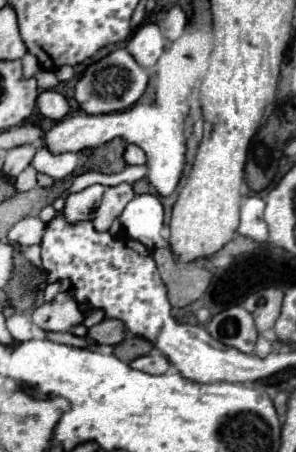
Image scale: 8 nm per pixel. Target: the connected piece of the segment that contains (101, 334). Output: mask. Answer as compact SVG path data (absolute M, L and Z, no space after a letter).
M102 320L100 324L92 326L86 334L86 338L90 338L96 344L106 344L106 346L114 346L124 338L124 328L122 322L118 320Z

